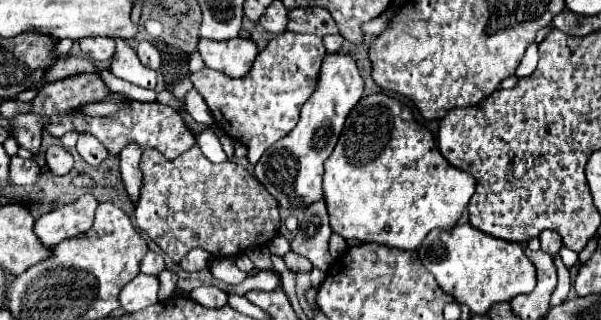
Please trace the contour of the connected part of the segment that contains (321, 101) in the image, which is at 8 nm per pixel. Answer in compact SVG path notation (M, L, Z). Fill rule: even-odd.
M327 54L321 66L319 88L301 110L297 126L275 142L255 164L255 178L285 210L305 210L307 204L323 200L323 162L331 156L345 118L363 96L363 80L357 64L345 54Z

